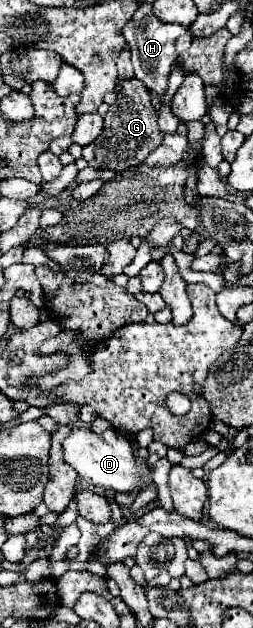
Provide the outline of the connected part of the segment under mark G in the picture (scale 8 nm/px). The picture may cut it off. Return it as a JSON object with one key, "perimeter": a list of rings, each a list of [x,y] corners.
{"perimeter":[[[137,78],[121,82],[121,92],[117,92],[117,102],[109,108],[105,116],[105,128],[95,142],[83,148],[83,158],[89,166],[107,170],[107,156],[149,156],[163,140],[157,126],[157,112],[151,106],[149,90],[137,82]]]}

